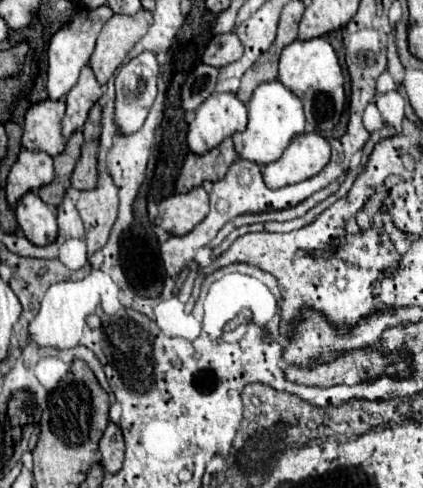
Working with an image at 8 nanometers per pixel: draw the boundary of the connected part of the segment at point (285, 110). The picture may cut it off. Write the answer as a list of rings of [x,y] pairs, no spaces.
[[[279,79],[261,83],[253,91],[253,97],[247,103],[247,109],[249,109],[247,129],[237,131],[233,135],[237,153],[247,161],[253,161],[253,163],[259,163],[259,165],[267,165],[267,163],[277,161],[281,157],[281,153],[285,151],[285,147],[291,143],[291,139],[297,133],[303,133],[303,129],[305,129],[303,103]]]

